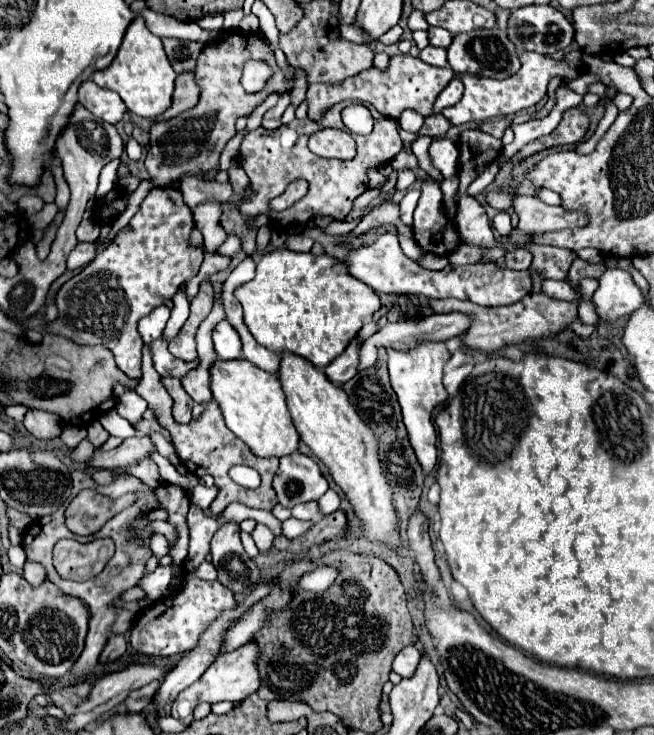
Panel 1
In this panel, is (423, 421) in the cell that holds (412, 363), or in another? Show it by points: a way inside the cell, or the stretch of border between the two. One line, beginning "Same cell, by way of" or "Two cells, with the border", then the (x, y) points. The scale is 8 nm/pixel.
Same cell, by way of (408, 394)

